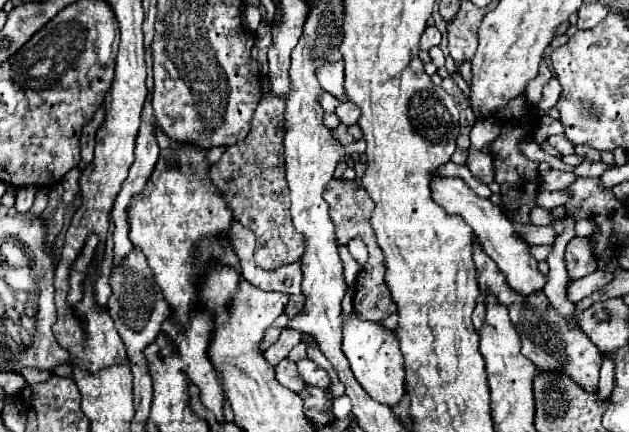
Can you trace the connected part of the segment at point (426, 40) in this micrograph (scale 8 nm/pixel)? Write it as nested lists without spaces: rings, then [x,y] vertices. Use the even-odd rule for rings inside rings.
[[[436,25],[426,27],[426,31],[422,33],[420,49],[422,49],[422,51],[428,51],[430,47],[434,47],[434,45],[438,45],[438,43],[440,43],[440,31],[438,31],[438,27],[436,27]]]

